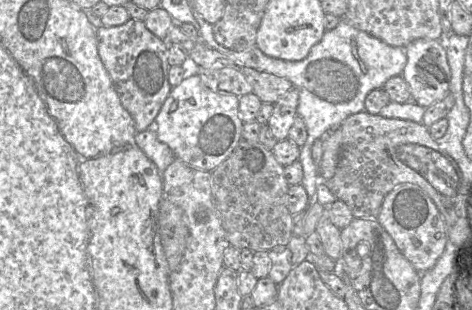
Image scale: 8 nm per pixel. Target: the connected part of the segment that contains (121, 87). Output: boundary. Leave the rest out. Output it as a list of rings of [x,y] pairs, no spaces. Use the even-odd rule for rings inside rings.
[[[130,18],[118,26],[97,28],[98,53],[122,106],[131,115],[137,132],[153,128],[172,87],[168,80],[168,42],[151,33],[143,21]]]

